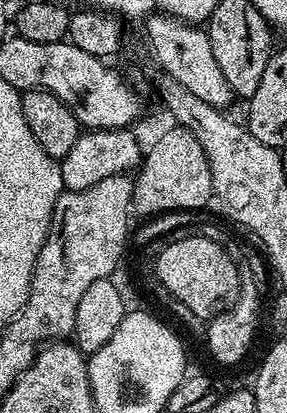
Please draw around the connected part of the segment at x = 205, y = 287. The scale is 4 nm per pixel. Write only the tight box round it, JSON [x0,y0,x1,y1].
[153,237,239,322]

